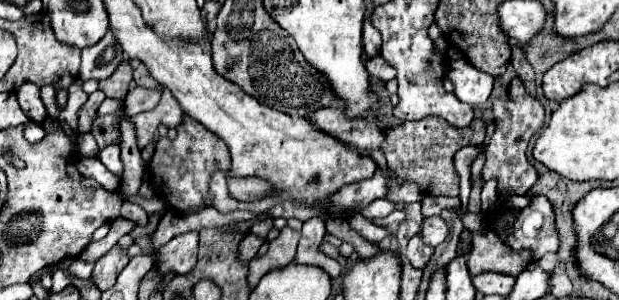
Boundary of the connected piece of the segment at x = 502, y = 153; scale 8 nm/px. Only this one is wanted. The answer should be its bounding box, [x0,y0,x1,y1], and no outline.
[483,78,543,194]

